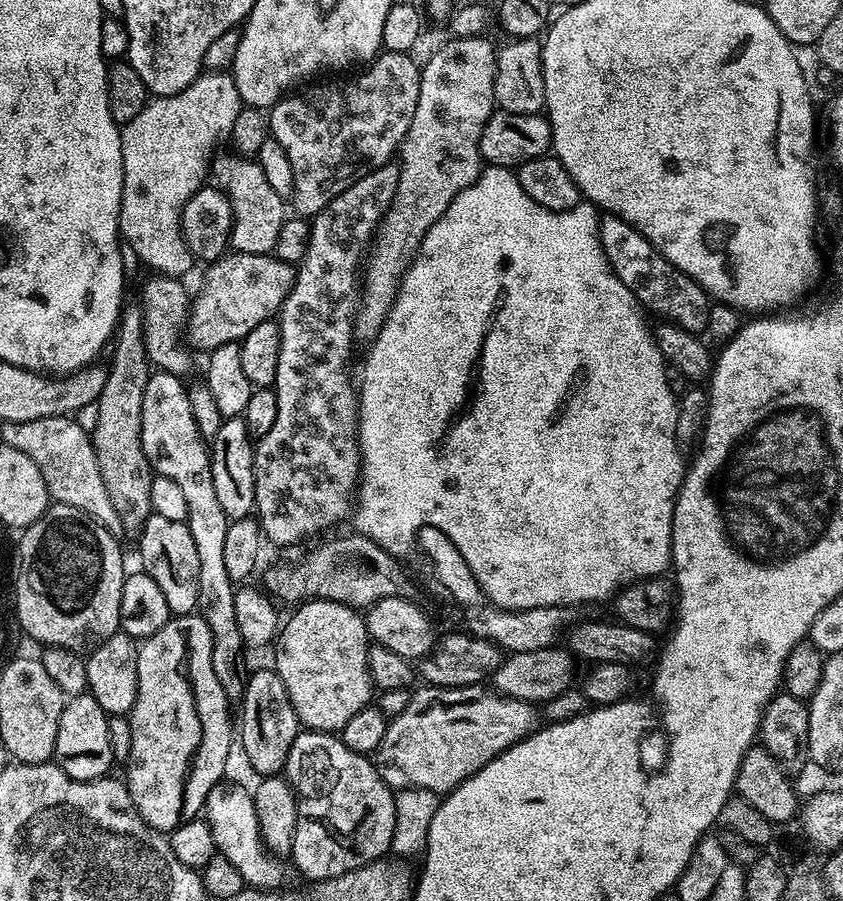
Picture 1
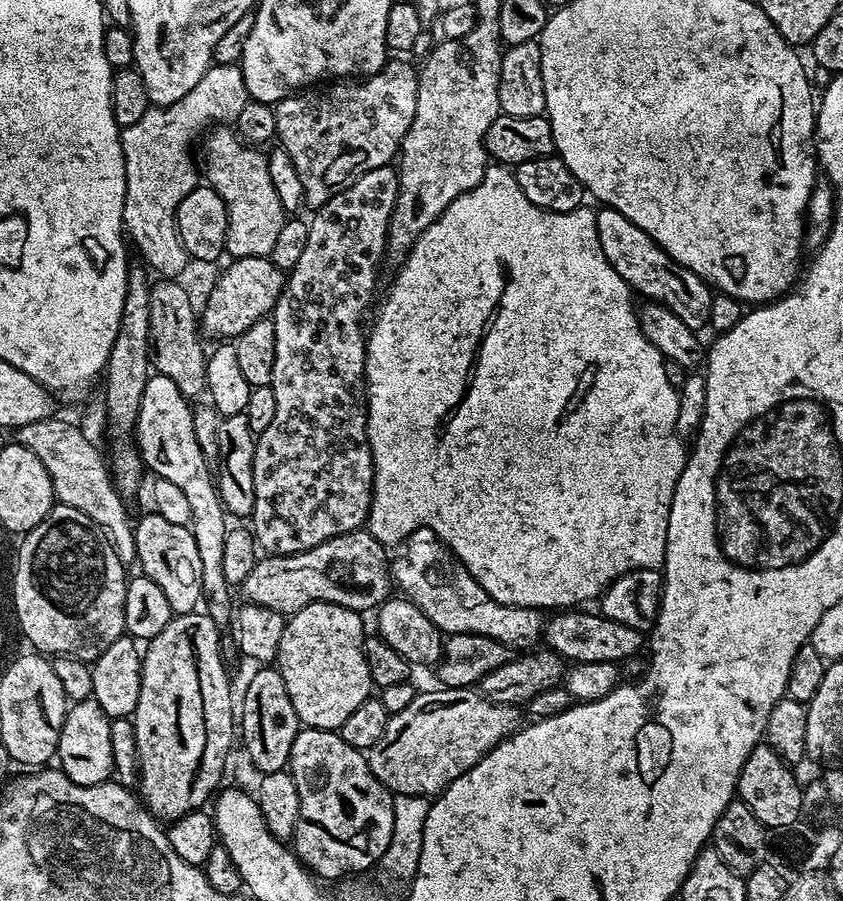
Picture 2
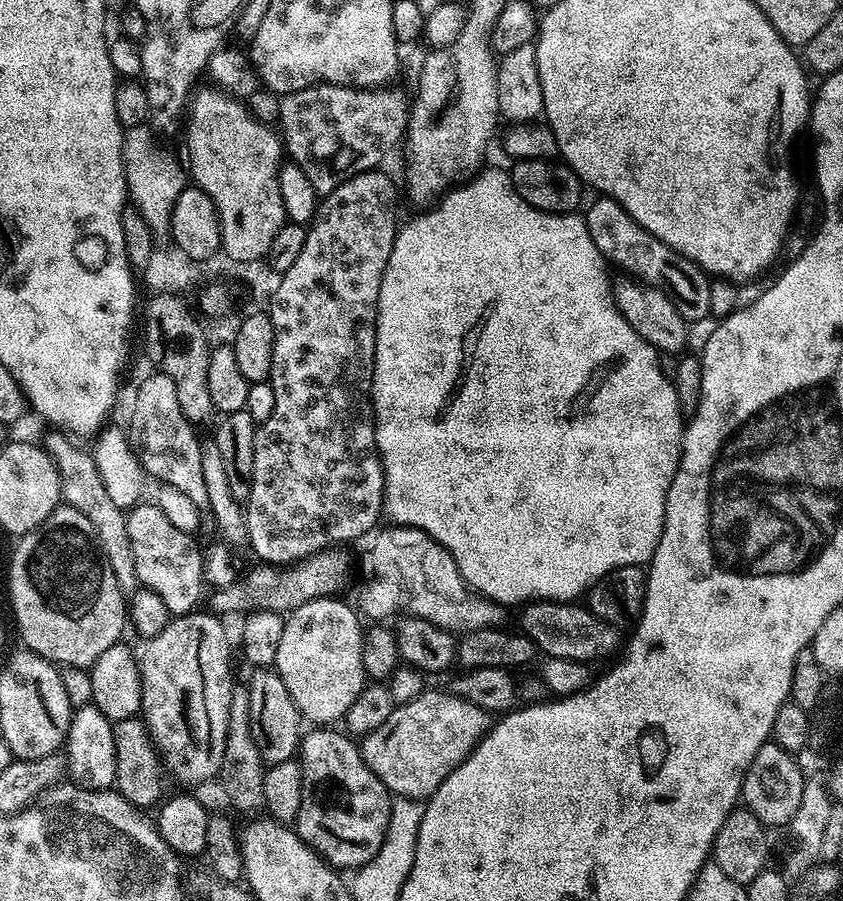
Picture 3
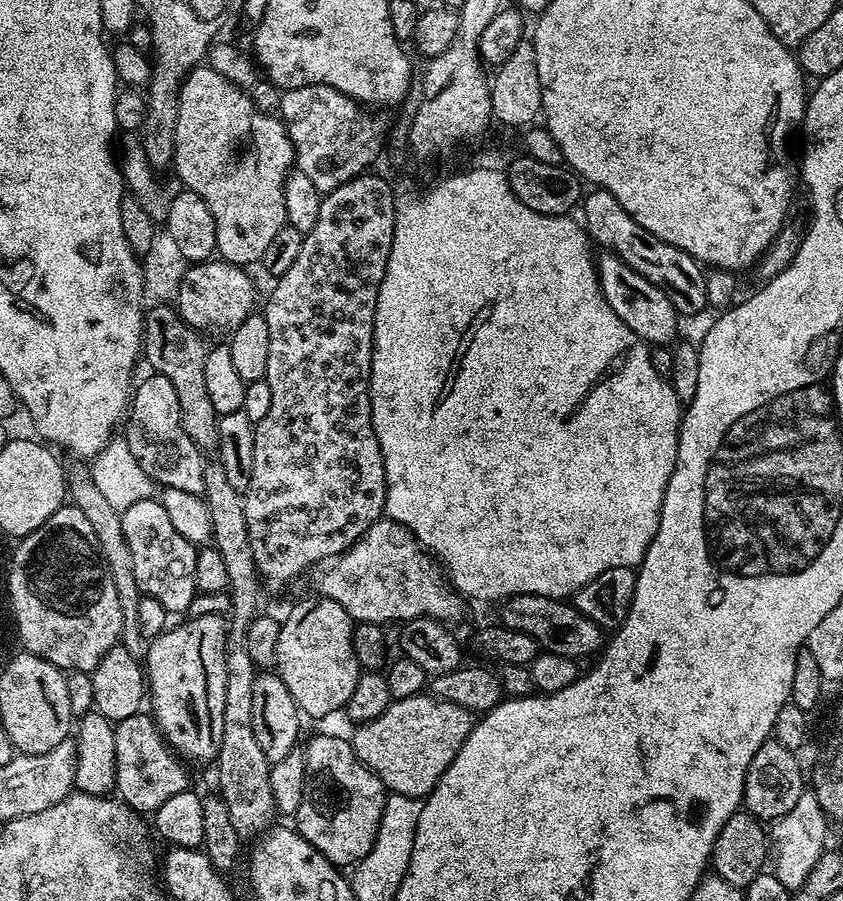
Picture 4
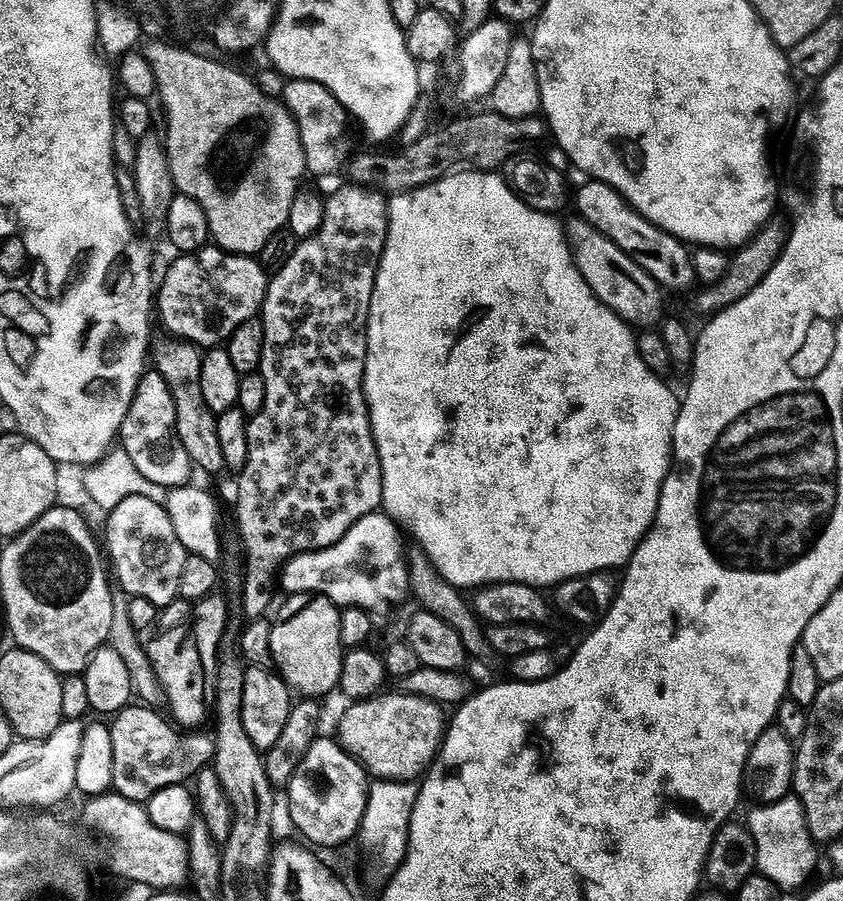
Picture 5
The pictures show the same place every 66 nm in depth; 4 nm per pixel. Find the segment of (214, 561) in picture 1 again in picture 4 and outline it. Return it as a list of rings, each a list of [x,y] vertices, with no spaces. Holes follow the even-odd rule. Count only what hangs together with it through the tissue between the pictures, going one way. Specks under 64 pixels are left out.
[[[148,374],[144,381],[135,385],[130,396],[130,407],[126,412],[130,453],[137,464],[157,485],[174,490],[186,490],[200,496],[204,490],[205,457],[196,443],[186,434],[180,417],[178,394],[170,386],[170,378],[159,374]]]

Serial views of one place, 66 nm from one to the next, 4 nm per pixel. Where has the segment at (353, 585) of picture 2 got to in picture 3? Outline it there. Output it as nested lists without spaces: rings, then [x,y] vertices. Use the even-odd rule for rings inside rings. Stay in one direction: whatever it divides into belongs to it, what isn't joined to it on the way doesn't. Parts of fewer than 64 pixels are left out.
[[[333,546],[326,548],[320,552],[316,552],[312,556],[308,556],[304,560],[299,560],[295,564],[287,565],[277,568],[272,564],[259,563],[256,564],[252,570],[237,577],[234,583],[230,586],[215,589],[211,594],[209,609],[219,616],[226,616],[226,614],[246,614],[250,611],[263,612],[278,612],[287,614],[296,609],[300,605],[310,600],[317,600],[320,597],[335,597],[340,594],[350,580],[350,572],[354,570],[354,558],[352,560],[349,552],[342,546]]]

